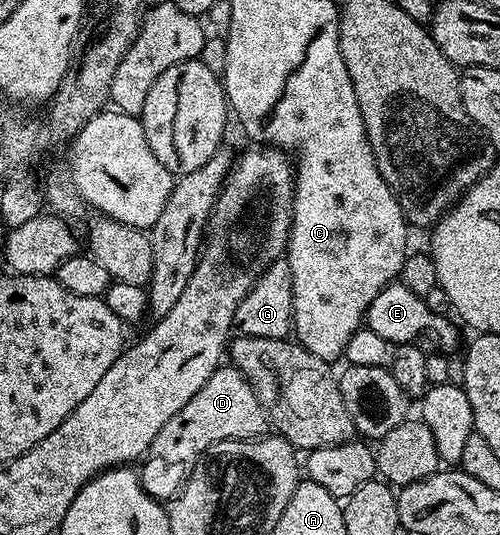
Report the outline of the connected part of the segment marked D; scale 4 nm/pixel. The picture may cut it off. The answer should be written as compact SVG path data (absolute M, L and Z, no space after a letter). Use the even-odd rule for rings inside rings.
M222 365L207 385L203 385L203 389L199 389L199 393L195 393L195 397L163 425L163 429L159 429L155 441L151 441L143 459L145 468L139 471L143 489L153 499L172 501L185 488L189 475L211 444L228 439L256 439L264 436L266 431L265 411L251 385L236 367Z

